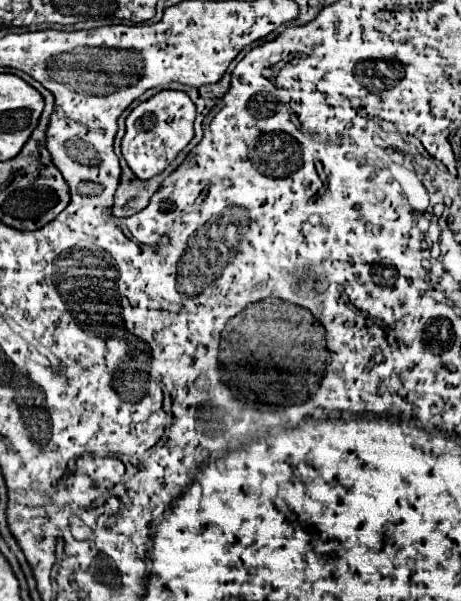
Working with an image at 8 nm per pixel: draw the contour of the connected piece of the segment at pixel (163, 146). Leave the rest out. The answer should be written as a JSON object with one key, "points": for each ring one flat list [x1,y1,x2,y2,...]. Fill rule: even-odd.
{"points":[[162,90,154,94,150,100,138,104,126,118,126,134,122,138,122,154,130,170,140,180,148,180,160,174,192,140,194,118,194,102,188,98,188,94,178,90]]}

